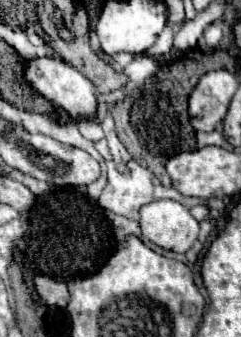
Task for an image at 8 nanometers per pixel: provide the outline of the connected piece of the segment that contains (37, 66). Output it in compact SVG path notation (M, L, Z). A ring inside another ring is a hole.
M34 59L26 67L26 79L28 83L42 93L48 101L54 105L62 107L66 113L70 113L72 119L94 119L96 109L98 109L98 97L96 97L96 87L90 79L86 79L80 71L76 71L72 65L56 59Z

